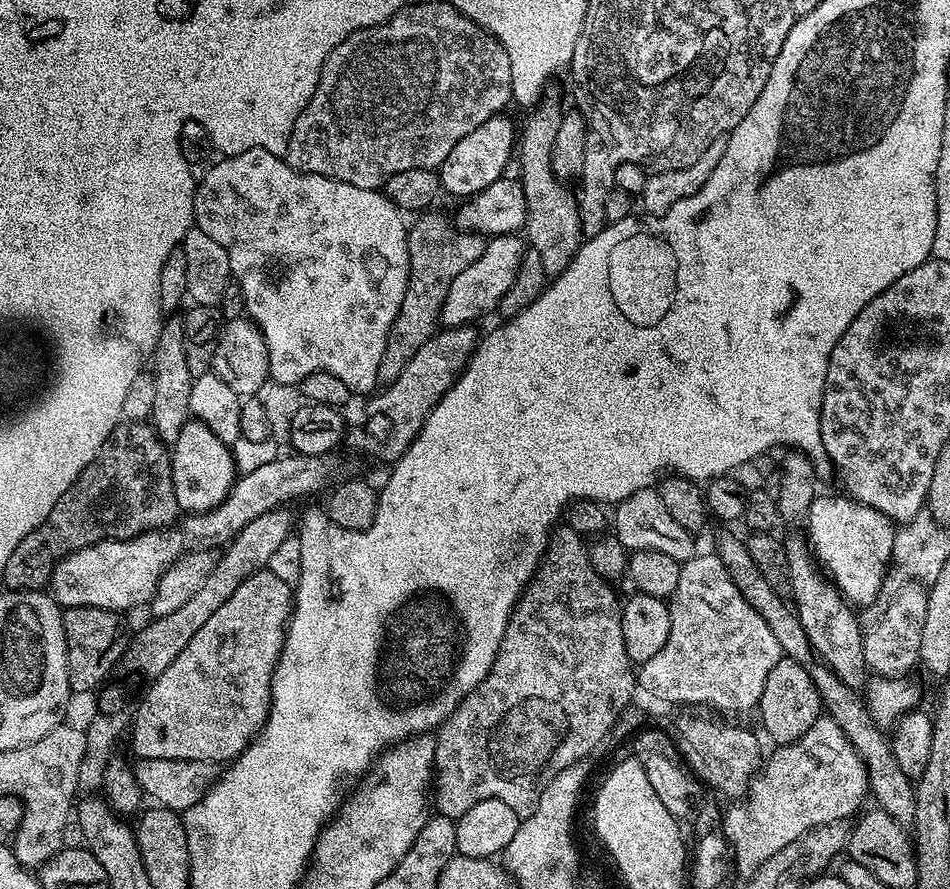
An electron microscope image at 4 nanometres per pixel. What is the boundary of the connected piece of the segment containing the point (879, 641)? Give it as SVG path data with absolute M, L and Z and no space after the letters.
M923 587L904 588L884 608L884 613L864 634L864 663L880 678L904 678L912 667L920 664L922 630L926 626L928 593Z

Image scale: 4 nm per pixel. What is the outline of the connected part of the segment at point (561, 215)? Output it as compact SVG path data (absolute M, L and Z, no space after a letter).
M540 106L524 124L518 136L518 160L520 156L520 172L518 179L524 186L524 197L528 203L527 239L531 251L542 258L542 266L546 266L546 274L550 278L561 276L576 257L576 251L582 243L582 225L580 222L580 206L574 192L563 179L556 176L552 169L552 151L555 136L558 134L561 109Z

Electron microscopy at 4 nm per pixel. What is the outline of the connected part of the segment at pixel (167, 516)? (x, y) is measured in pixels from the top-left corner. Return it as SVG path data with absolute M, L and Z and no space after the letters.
M132 422L127 427L115 433L106 451L99 457L100 473L89 484L81 483L75 491L61 499L56 511L50 517L52 529L45 534L44 541L20 564L21 589L47 589L52 578L53 564L62 557L69 556L71 552L88 548L100 540L132 540L135 536L141 536L143 532L168 530L175 525L172 523L176 519L177 521L181 519L178 498L174 494L172 458L169 449L151 423Z

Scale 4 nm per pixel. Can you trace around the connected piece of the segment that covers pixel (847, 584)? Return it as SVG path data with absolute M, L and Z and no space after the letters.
M817 495L816 500L810 506L806 517L806 525L810 532L810 547L823 571L827 573L833 584L839 588L844 599L853 606L868 604L884 588L884 579L890 576L892 563L892 551L897 533L897 525L886 514L878 510L868 508L865 504L858 504L847 495L824 496Z

